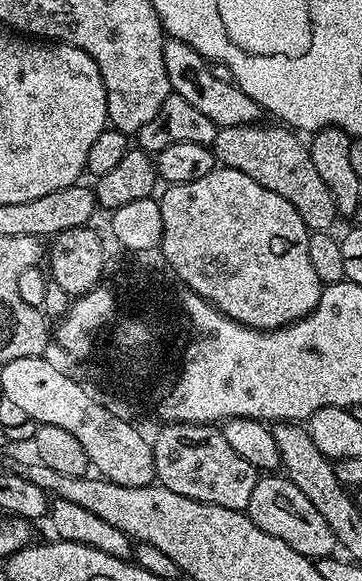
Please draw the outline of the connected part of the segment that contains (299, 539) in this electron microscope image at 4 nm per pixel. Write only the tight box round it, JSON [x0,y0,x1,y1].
[246,475,338,559]

